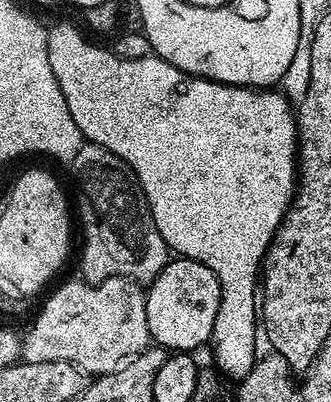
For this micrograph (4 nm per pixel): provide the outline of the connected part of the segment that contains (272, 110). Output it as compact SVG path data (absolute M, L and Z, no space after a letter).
M55 24L47 28L47 49L49 66L53 66L53 78L57 78L57 86L61 86L61 94L65 94L65 106L69 106L69 114L73 114L73 122L77 122L83 137L92 144L105 146L105 150L117 154L117 158L121 158L135 171L153 222L157 230L161 230L161 238L165 238L168 249L182 259L209 266L209 270L217 274L217 282L221 286L221 306L217 306L217 319L213 322L209 348L212 348L211 356L215 359L214 367L224 377L232 376L232 381L235 382L242 380L249 374L249 370L253 370L257 359L255 343L258 342L259 336L261 340L261 324L257 319L257 289L261 284L263 258L276 230L281 226L283 216L291 206L297 187L297 129L292 101L279 90L242 88L232 84L219 84L216 80L206 80L200 76L191 76L154 54L145 58L121 58L110 47L102 48L99 44L90 44L71 24Z

